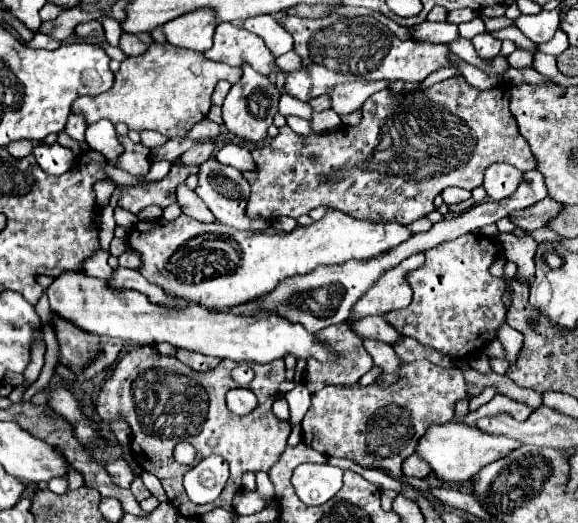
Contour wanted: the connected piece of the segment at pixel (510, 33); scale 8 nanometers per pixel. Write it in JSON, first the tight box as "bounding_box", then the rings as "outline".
{"bounding_box":[490,26,536,52],"outline":[[[512,26],[512,28],[504,28],[504,30],[498,30],[498,32],[490,32],[496,40],[512,40],[518,48],[524,48],[524,50],[530,50],[530,52],[536,52],[536,44],[530,42],[520,30],[518,26]]]}

